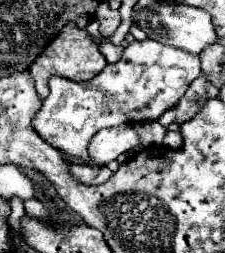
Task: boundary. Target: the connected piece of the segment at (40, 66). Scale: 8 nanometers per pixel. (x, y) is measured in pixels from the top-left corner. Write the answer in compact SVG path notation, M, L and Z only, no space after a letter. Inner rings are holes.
M66 24L64 32L60 32L46 48L46 52L42 52L42 56L38 56L38 60L34 60L34 64L30 66L30 76L36 84L36 92L38 96L44 100L48 96L48 78L50 76L62 76L74 82L84 82L84 80L92 80L94 74L100 74L106 66L106 58L100 54L98 44L94 42L94 38L86 32L76 28L74 24Z

